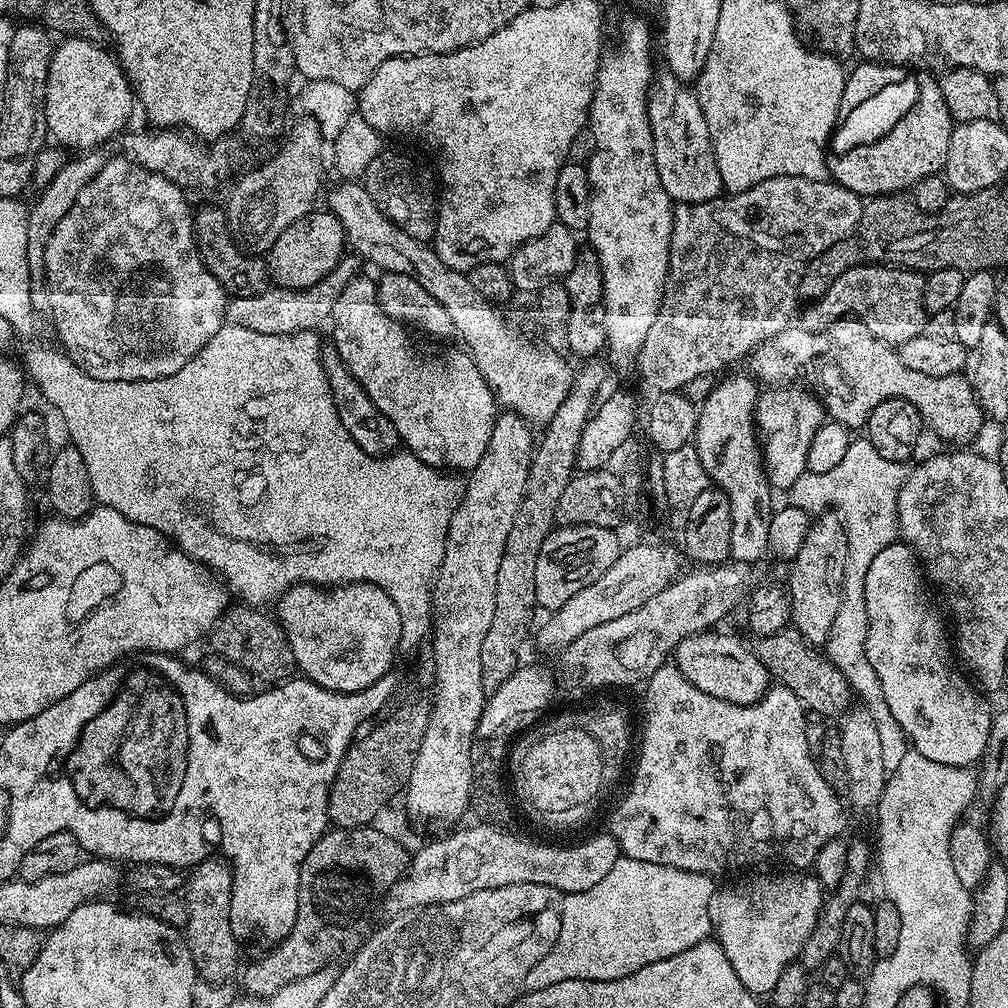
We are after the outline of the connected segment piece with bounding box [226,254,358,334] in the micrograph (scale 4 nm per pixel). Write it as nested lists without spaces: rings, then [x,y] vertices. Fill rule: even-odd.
[[[345,255],[330,274],[326,274],[309,288],[277,288],[269,286],[264,292],[236,294],[229,299],[226,309],[227,323],[246,326],[246,330],[258,330],[258,334],[298,334],[319,329],[319,324],[329,323],[334,302],[346,290],[352,280],[357,279],[355,255]]]

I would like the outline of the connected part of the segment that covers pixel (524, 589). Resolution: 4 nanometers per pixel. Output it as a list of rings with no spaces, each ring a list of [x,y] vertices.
[[[604,358],[586,361],[580,372],[578,368],[562,406],[558,406],[554,418],[543,429],[544,441],[535,445],[532,464],[528,467],[526,494],[522,498],[518,518],[514,518],[514,526],[510,526],[506,550],[502,550],[502,563],[498,566],[494,619],[490,621],[490,630],[486,630],[486,639],[482,641],[482,686],[485,693],[491,694],[498,690],[498,686],[502,686],[502,682],[506,682],[506,678],[510,678],[510,674],[518,667],[516,655],[532,628],[532,611],[538,608],[534,590],[534,566],[538,562],[542,542],[553,532],[557,523],[558,501],[577,471],[582,430],[592,418],[598,397],[605,391],[603,388],[608,380],[608,368],[609,361]]]

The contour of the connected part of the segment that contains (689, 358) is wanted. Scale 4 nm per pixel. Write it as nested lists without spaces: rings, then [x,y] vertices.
[[[779,176],[778,178],[766,178],[766,182],[758,182],[745,192],[737,192],[726,198],[719,198],[701,204],[677,203],[672,209],[672,233],[670,234],[670,254],[668,255],[668,282],[664,285],[664,297],[660,300],[660,313],[654,318],[654,326],[646,333],[646,342],[642,342],[642,350],[636,355],[635,367],[640,368],[640,376],[659,392],[679,392],[684,389],[690,378],[699,376],[711,376],[719,373],[719,368],[732,364],[735,360],[751,357],[762,342],[774,338],[783,328],[793,323],[792,311],[798,305],[798,293],[800,290],[800,279],[807,270],[808,264],[818,258],[830,246],[842,242],[858,226],[858,222],[864,213],[864,204],[861,197],[846,190],[840,184],[831,179],[807,180],[797,176]]]

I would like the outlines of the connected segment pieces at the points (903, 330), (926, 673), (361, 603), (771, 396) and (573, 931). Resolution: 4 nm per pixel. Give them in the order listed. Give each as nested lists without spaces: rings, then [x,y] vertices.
[[[860,264],[858,267],[851,267],[845,274],[830,286],[822,297],[828,300],[828,312],[841,311],[846,316],[857,319],[864,324],[871,333],[874,333],[879,340],[889,346],[899,346],[902,342],[909,341],[924,333],[925,322],[929,313],[925,310],[925,284],[927,279],[923,273],[903,269],[891,265]]]
[[[903,542],[886,546],[886,550],[882,550],[874,558],[874,562],[870,562],[864,587],[868,618],[866,656],[870,658],[870,666],[874,666],[874,674],[878,674],[882,682],[882,694],[888,707],[887,715],[893,716],[897,726],[912,739],[911,747],[926,754],[930,762],[967,768],[983,757],[984,749],[989,744],[988,735],[992,729],[994,708],[979,696],[981,693],[975,687],[972,689],[968,685],[969,677],[958,667],[949,629],[948,632],[944,629],[943,618],[928,601],[924,584],[926,585],[926,576],[922,571],[920,558]]]
[[[349,582],[325,590],[314,584],[296,584],[284,591],[274,607],[299,671],[315,684],[332,692],[365,692],[378,674],[393,667],[398,617],[390,594],[378,585]]]
[[[772,388],[769,392],[759,393],[756,401],[756,430],[764,451],[764,470],[773,489],[792,488],[803,472],[808,471],[810,444],[825,423],[826,409],[819,395],[807,396],[800,388]]]
[[[629,856],[614,862],[614,870],[610,870],[610,874],[606,874],[606,878],[598,882],[598,886],[590,886],[590,890],[567,893],[559,901],[558,938],[546,958],[539,960],[530,970],[530,974],[526,974],[524,988],[533,992],[571,980],[626,978],[626,974],[634,974],[634,970],[642,970],[642,966],[674,958],[674,954],[682,954],[682,950],[690,950],[690,946],[709,939],[713,935],[709,914],[690,914],[688,910],[676,912],[676,898],[682,898],[682,890],[692,890],[692,882],[686,882],[686,878],[676,878],[674,868],[670,866],[642,862]]]

